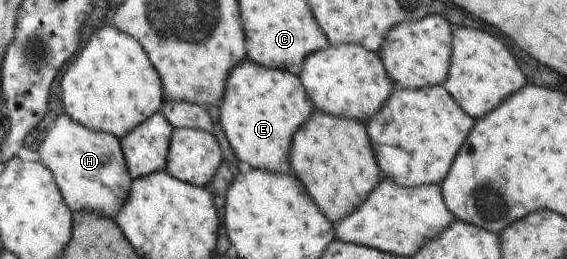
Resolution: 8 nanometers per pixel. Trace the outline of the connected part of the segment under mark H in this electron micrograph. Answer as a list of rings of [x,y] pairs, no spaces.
[[[64,113],[54,120],[37,152],[40,164],[51,170],[69,209],[74,213],[95,212],[99,216],[115,219],[121,204],[127,200],[125,196],[129,194],[132,180],[115,136],[85,128]]]

